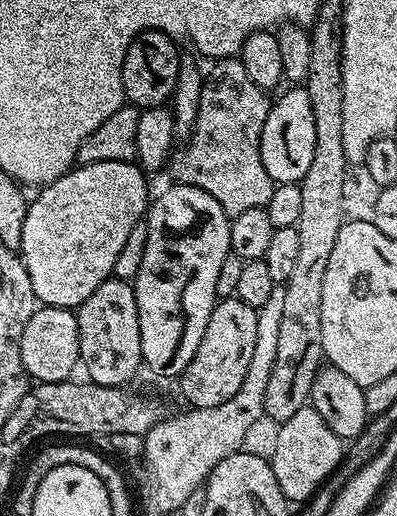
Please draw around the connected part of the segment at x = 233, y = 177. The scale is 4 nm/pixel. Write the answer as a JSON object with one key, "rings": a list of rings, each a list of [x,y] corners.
{"rings":[[[238,57],[216,61],[212,66],[203,80],[201,106],[191,136],[186,139],[187,147],[170,155],[169,170],[181,185],[204,190],[204,195],[221,204],[227,217],[233,219],[249,212],[249,208],[265,208],[277,185],[261,164],[259,147],[272,99],[268,91],[249,80],[249,72]]]}

